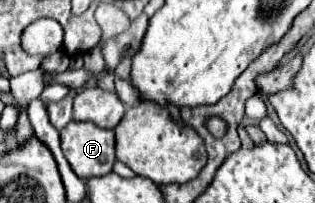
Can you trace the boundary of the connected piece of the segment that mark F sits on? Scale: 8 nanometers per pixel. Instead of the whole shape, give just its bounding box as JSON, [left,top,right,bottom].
[61,121,115,177]

